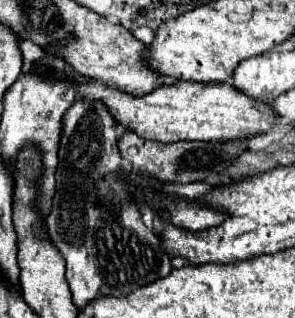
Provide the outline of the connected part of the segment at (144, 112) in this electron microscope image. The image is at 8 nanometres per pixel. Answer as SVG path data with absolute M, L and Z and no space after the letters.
M79 81L79 93L89 99L101 99L113 117L125 125L127 129L135 131L137 135L153 141L229 141L229 139L249 139L255 135L267 133L277 113L271 105L249 99L243 95L243 91L237 91L237 87L229 83L191 83L191 81L179 81L175 85L163 85L149 95L133 97L123 91L117 91L113 87L107 87L99 81L81 83Z

